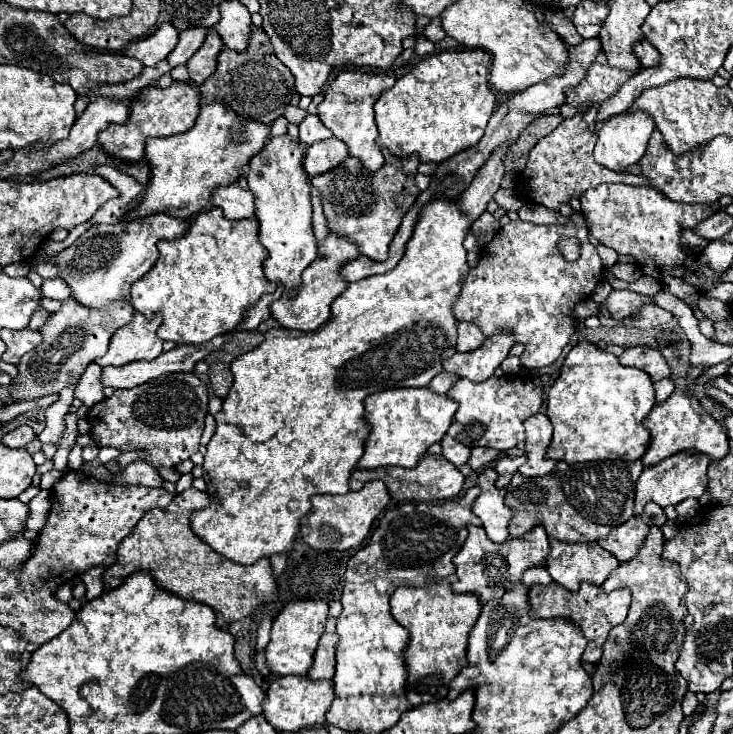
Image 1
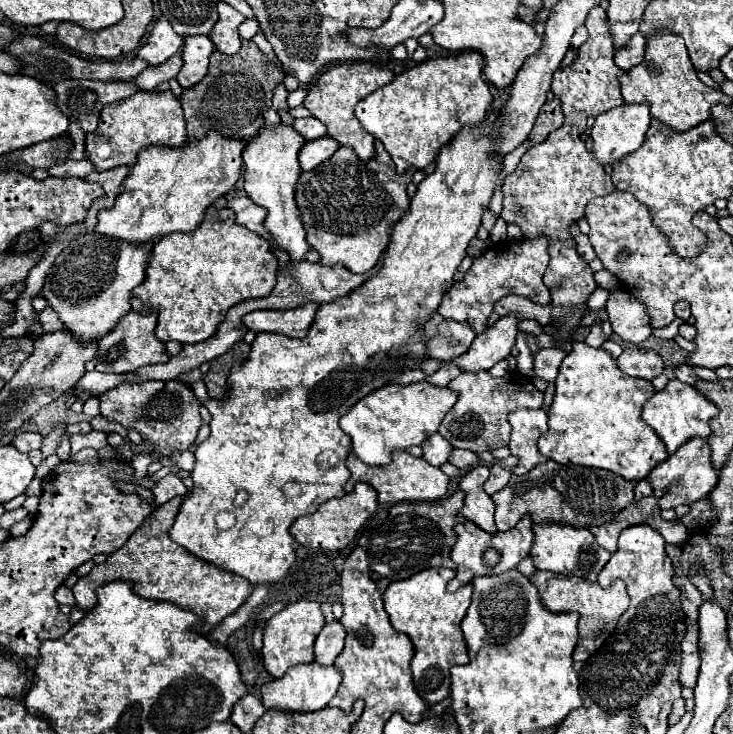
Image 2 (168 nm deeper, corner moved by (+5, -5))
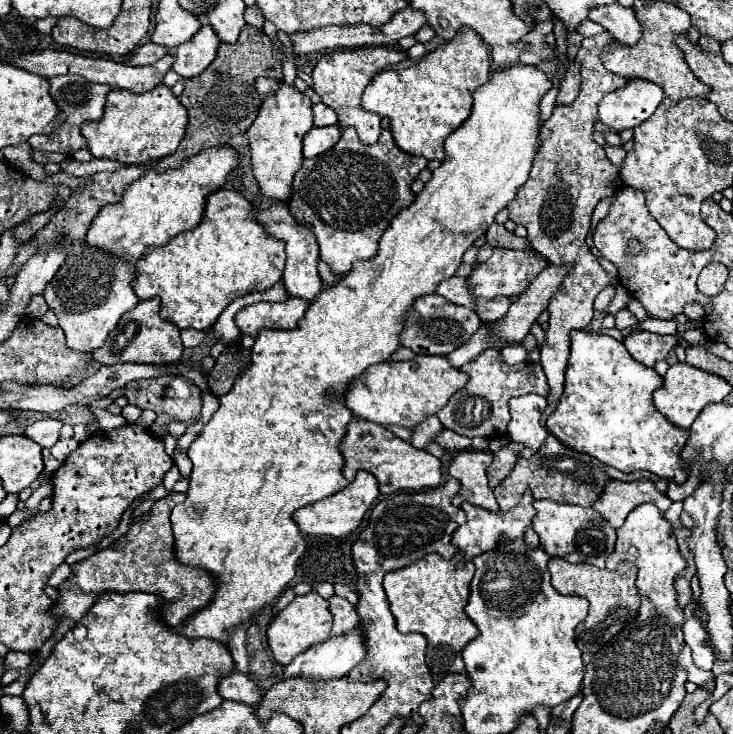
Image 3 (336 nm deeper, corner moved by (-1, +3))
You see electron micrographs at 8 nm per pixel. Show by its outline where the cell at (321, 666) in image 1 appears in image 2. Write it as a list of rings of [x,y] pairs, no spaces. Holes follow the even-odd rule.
[[[339,621],[327,623],[315,639],[315,663],[329,667],[335,661],[337,653],[341,653],[343,641],[345,641],[343,625]]]

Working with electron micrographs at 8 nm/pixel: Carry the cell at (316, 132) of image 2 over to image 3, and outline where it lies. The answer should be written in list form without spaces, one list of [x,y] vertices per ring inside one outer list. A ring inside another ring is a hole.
[[[317,103],[317,105],[313,105],[313,113],[315,113],[315,127],[337,125],[337,113],[331,107]]]

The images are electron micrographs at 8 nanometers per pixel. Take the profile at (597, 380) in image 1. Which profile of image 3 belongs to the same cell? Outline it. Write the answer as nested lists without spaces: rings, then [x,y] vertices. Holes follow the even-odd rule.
[[[573,331],[573,333],[571,333],[571,357],[569,357],[567,373],[565,373],[565,391],[563,391],[563,395],[561,395],[561,399],[559,399],[559,403],[557,403],[557,407],[555,407],[555,411],[553,411],[553,413],[549,415],[549,419],[547,419],[547,429],[549,429],[561,443],[565,443],[567,447],[571,447],[571,449],[575,449],[575,451],[581,451],[581,453],[587,453],[587,455],[593,455],[593,457],[597,457],[601,463],[611,465],[611,467],[615,467],[615,469],[619,469],[619,471],[623,471],[623,473],[649,471],[649,473],[653,473],[653,475],[657,475],[657,477],[661,477],[661,479],[665,479],[665,481],[675,481],[675,483],[681,485],[681,483],[685,483],[687,473],[689,473],[689,469],[683,467],[683,459],[681,459],[681,451],[683,451],[683,447],[685,447],[685,443],[687,443],[687,439],[689,439],[689,431],[675,427],[669,419],[665,419],[665,415],[661,415],[661,413],[655,409],[651,395],[653,395],[655,389],[661,387],[661,383],[663,383],[661,375],[659,375],[655,369],[643,367],[639,361],[635,361],[635,359],[625,351],[625,345],[623,345],[621,341],[617,341],[617,339],[609,337],[609,335],[593,333],[593,331]]]

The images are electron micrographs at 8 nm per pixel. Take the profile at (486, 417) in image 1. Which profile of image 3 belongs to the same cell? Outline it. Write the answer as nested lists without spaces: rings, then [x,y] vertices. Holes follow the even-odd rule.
[[[497,349],[483,351],[475,361],[463,365],[461,371],[469,375],[469,383],[447,401],[447,405],[437,413],[437,417],[445,429],[451,429],[465,437],[485,437],[485,439],[503,437],[507,433],[507,425],[511,419],[509,417],[511,397],[519,397],[527,393],[537,393],[547,397],[549,393],[545,373],[539,363],[523,361],[517,365],[507,365]]]

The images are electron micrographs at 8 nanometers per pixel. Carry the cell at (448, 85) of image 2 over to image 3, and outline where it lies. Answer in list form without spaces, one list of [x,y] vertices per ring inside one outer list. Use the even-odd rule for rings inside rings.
[[[459,29],[451,41],[427,53],[415,65],[401,71],[379,71],[365,87],[363,107],[391,119],[391,133],[405,153],[425,157],[429,161],[443,161],[443,141],[469,117],[473,91],[485,85],[489,75],[491,59],[487,45],[473,29]]]

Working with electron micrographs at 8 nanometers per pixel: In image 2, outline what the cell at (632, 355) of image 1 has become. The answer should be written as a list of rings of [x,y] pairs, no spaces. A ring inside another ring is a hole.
[[[627,347],[617,357],[617,365],[625,375],[641,377],[641,379],[655,379],[663,373],[663,361],[655,351],[645,351],[637,347]]]

